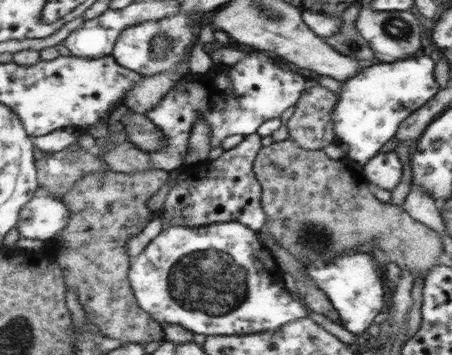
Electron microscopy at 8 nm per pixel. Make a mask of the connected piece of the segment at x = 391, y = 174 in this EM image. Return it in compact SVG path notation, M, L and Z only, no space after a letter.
M393 151L376 154L364 162L362 169L369 185L374 188L392 191L401 180L400 156Z

